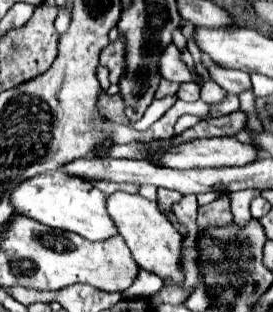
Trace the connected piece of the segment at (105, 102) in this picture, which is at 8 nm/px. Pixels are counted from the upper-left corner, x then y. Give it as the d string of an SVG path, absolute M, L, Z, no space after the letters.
M101 90L101 98L97 100L97 108L101 110L101 116L117 122L117 124L129 124L129 118L125 116L125 102L121 98L121 94L109 96L105 90Z

